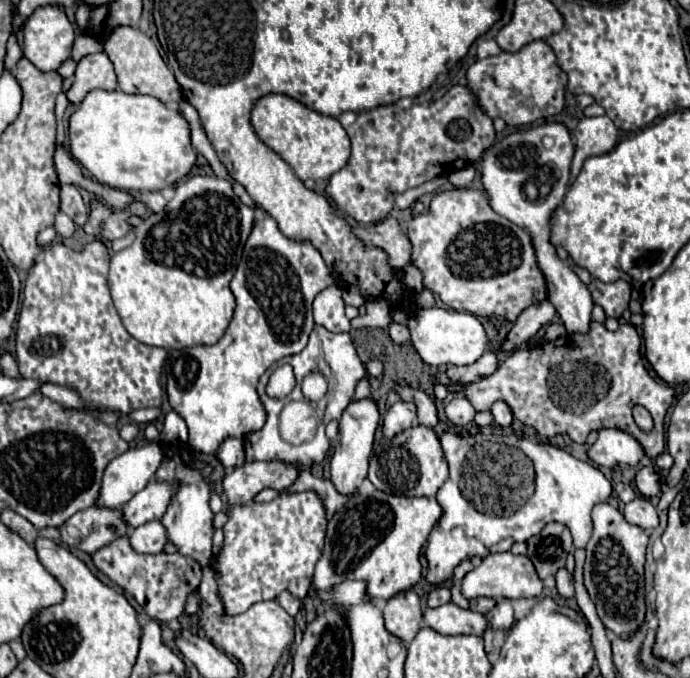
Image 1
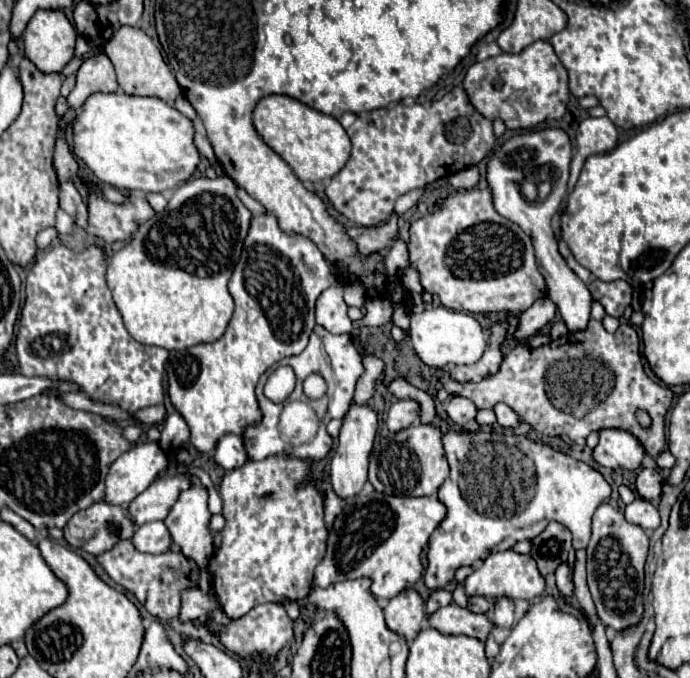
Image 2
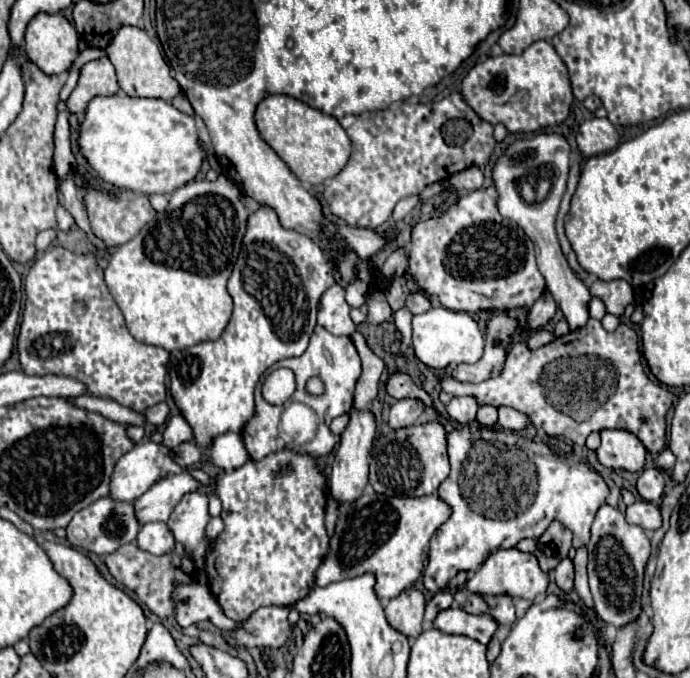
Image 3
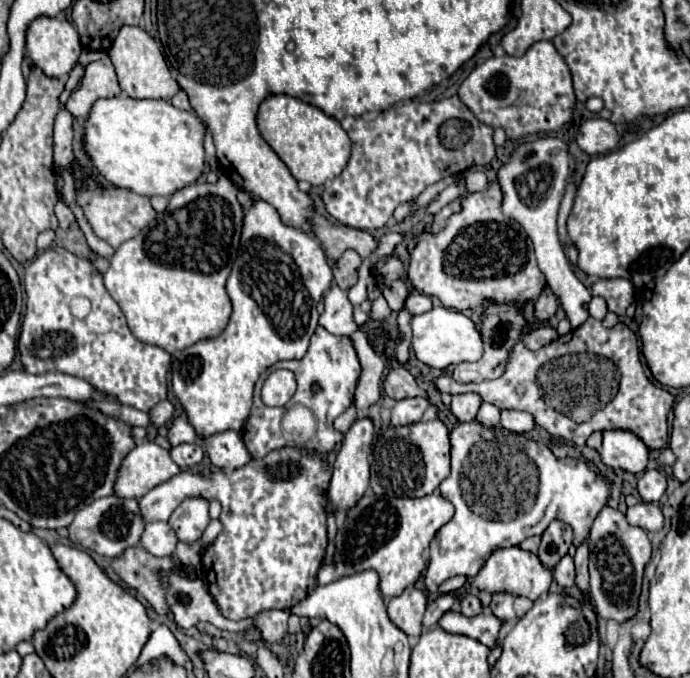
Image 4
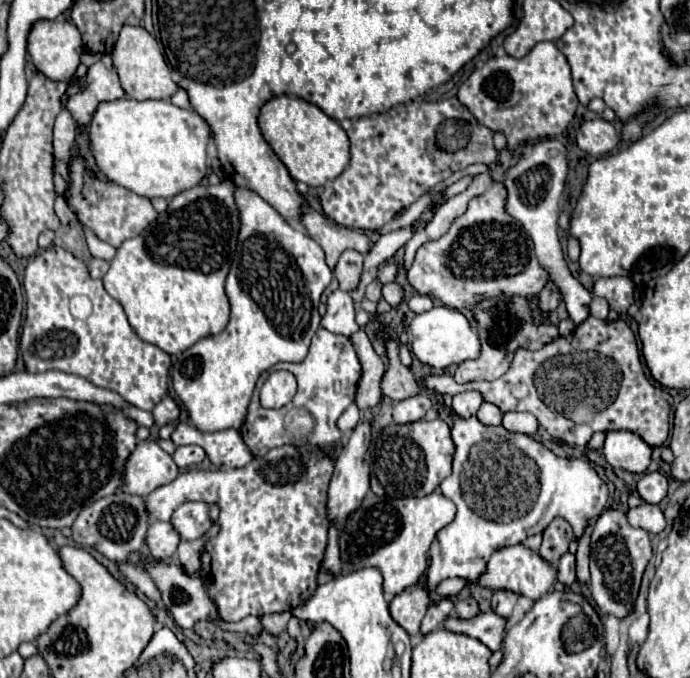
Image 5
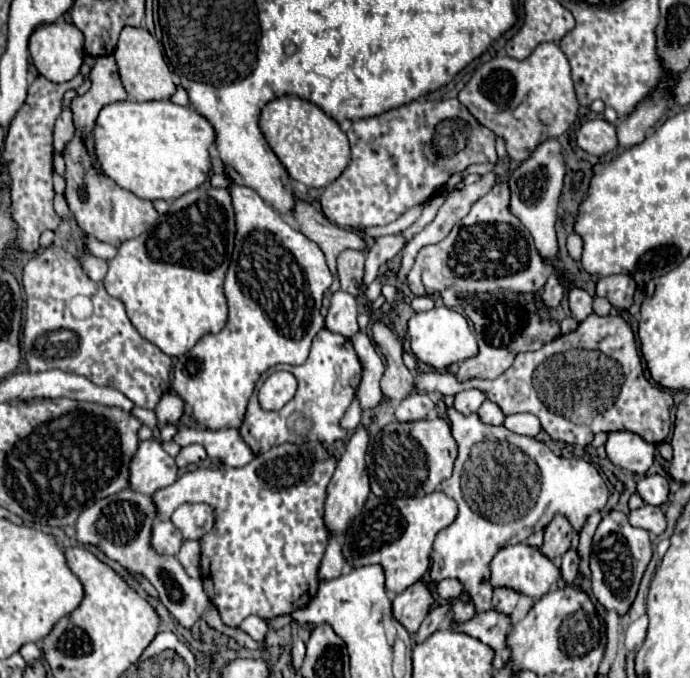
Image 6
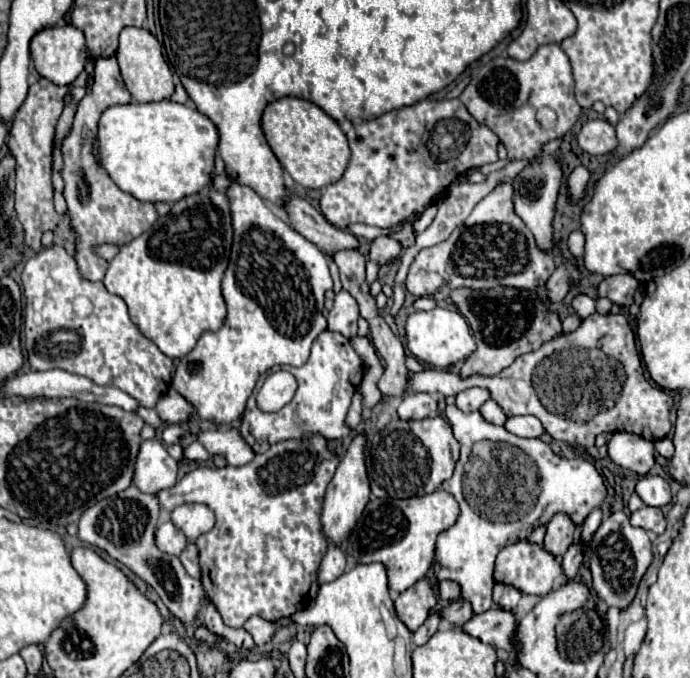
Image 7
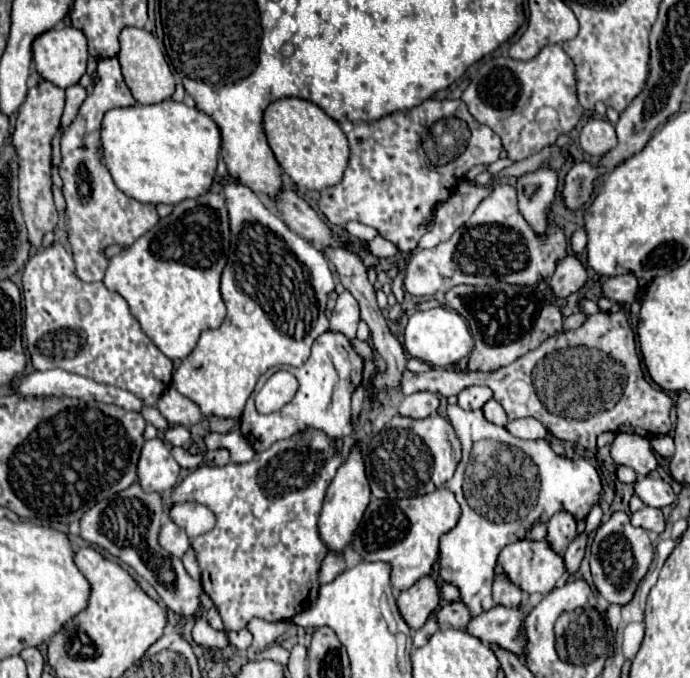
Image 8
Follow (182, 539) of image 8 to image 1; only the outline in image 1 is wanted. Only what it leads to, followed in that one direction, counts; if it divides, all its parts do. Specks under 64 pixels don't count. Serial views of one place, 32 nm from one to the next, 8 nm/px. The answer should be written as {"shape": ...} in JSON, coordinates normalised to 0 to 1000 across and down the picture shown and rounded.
{"shape":[[[214,770],[191,782],[188,802],[203,817],[232,817],[243,802],[243,788],[232,770]]]}

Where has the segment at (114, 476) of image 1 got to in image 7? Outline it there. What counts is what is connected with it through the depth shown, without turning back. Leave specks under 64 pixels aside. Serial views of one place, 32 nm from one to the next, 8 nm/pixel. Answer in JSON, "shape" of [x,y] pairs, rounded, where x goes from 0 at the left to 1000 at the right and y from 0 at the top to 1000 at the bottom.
{"shape":[[[229,646],[209,649],[203,658],[197,690],[194,690],[194,714],[214,729],[243,723],[258,708],[258,681],[243,670],[241,655]]]}

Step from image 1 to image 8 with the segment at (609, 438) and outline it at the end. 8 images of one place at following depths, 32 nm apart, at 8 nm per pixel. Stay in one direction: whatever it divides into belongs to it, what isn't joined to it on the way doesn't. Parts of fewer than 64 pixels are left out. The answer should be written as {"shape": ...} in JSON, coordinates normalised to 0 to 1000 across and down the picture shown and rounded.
{"shape":[[[896,640],[887,652],[884,670],[893,684],[913,687],[925,702],[939,702],[957,687],[948,664],[942,661],[939,649],[933,649],[933,643]]]}

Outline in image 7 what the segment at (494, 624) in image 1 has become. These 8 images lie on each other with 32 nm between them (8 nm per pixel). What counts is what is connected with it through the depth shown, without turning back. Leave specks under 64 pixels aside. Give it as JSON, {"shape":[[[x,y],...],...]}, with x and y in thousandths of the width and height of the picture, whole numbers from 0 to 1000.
{"shape":[[[716,861],[716,891],[730,897],[730,900],[745,900],[751,894],[754,885],[754,873],[748,867],[742,867],[739,861]]]}

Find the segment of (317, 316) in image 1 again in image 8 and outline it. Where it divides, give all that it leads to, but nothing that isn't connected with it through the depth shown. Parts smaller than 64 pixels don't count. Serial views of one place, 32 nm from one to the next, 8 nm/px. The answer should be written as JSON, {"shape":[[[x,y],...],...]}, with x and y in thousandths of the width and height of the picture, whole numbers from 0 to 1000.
{"shape":[[[496,431],[487,442],[487,454],[478,466],[478,487],[493,490],[501,499],[516,499],[516,484],[522,475],[522,451],[507,431]]]}

